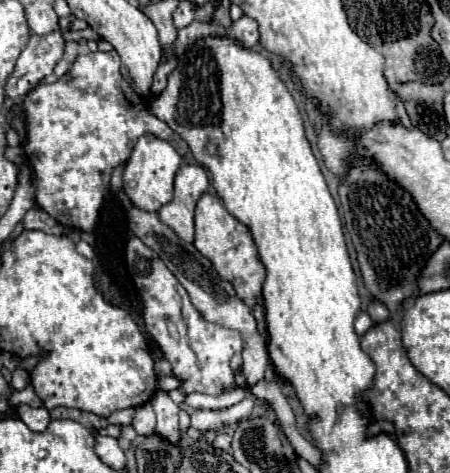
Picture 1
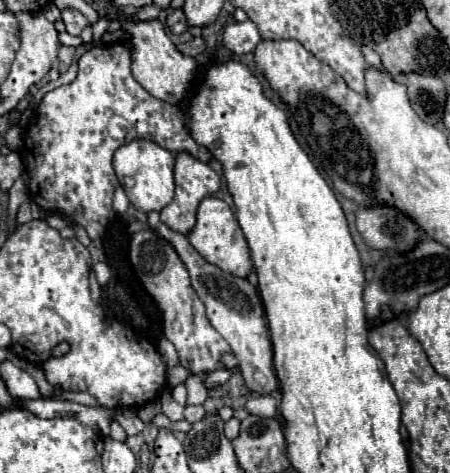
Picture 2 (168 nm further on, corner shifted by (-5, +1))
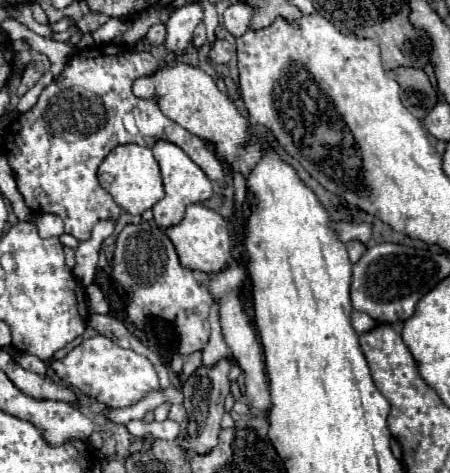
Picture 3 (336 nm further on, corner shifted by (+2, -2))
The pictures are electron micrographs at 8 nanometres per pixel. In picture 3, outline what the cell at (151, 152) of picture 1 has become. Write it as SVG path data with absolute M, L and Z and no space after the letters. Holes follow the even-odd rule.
M138 144L116 146L100 164L98 180L100 180L102 188L106 188L112 194L116 204L130 214L142 214L144 210L150 210L156 202L160 202L164 198L160 166L156 162L152 150L138 146Z

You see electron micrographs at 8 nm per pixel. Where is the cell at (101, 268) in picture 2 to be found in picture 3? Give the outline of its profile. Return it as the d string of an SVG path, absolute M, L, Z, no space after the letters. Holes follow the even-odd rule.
M95 283L86 287L86 296L90 314L110 314L109 304L101 289Z

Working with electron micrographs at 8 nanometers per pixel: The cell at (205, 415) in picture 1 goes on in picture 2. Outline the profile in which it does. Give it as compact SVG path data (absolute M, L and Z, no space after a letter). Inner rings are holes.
M187 405L185 411L183 411L183 415L185 415L185 421L197 423L199 419L205 417L205 409L203 409L203 405Z

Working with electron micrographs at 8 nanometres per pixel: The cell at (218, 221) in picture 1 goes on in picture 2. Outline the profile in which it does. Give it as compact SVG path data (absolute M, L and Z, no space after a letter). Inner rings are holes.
M205 197L199 203L197 209L197 223L191 229L191 233L187 233L189 243L195 247L195 251L207 261L217 265L219 269L237 275L237 277L247 277L251 271L251 259L249 259L249 247L247 247L247 239L235 219L235 213L231 211L231 207L217 199L217 197Z

